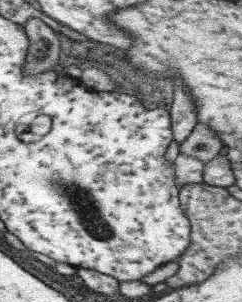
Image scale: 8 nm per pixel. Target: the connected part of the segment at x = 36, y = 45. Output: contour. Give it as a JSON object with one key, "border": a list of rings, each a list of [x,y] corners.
{"border":[[[35,17],[27,18],[23,31],[28,41],[24,71],[30,75],[53,68],[66,51],[60,37]]]}

